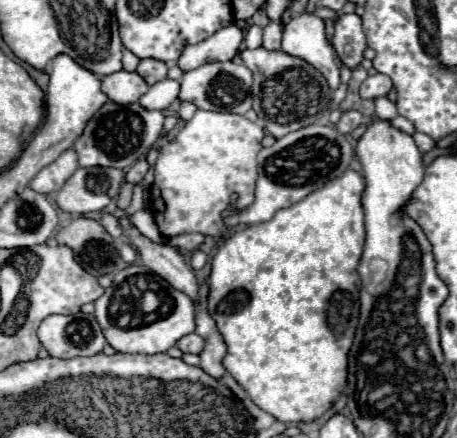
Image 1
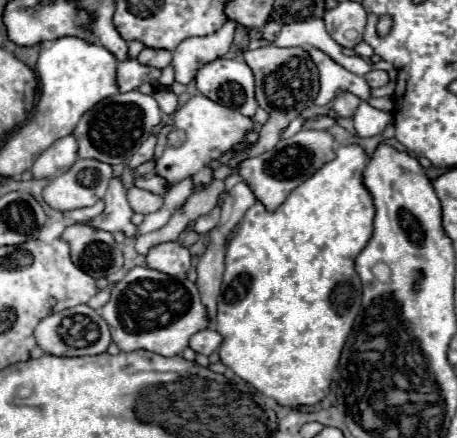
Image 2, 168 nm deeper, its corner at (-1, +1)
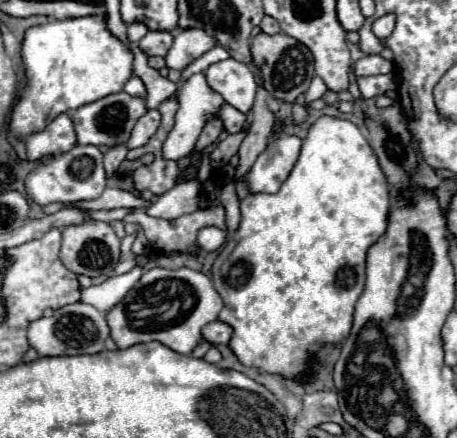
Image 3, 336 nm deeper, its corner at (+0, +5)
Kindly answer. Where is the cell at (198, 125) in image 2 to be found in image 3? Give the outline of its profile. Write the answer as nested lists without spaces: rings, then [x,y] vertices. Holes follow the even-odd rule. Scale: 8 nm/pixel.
[[[196,73],[192,75],[190,79],[186,79],[180,87],[180,91],[176,93],[176,99],[178,99],[178,113],[176,113],[176,121],[174,121],[174,127],[172,131],[168,133],[166,141],[164,141],[164,159],[170,159],[170,161],[178,161],[186,155],[192,153],[192,149],[196,147],[196,141],[204,129],[204,125],[216,117],[222,109],[222,105],[226,103],[222,99],[222,95],[218,95],[216,91],[212,91],[204,79],[204,73]]]

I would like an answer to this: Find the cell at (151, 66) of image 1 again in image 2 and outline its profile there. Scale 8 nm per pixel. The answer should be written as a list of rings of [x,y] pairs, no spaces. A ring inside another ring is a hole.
[[[145,47],[139,57],[137,57],[139,63],[143,65],[149,65],[149,67],[157,67],[157,69],[163,69],[171,63],[171,51],[167,49],[151,49],[151,47]]]

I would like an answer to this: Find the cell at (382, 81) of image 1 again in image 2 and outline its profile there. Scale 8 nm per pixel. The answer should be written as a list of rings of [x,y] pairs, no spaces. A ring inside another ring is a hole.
[[[371,69],[367,75],[365,75],[367,83],[371,87],[383,87],[387,81],[389,81],[389,73],[387,71],[379,71],[379,69]]]

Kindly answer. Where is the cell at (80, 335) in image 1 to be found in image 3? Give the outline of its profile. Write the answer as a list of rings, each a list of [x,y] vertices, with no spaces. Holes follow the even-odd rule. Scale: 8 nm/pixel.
[[[82,301],[56,309],[52,317],[40,317],[30,323],[28,327],[28,341],[38,351],[40,357],[52,355],[84,355],[84,353],[100,353],[104,351],[104,341],[108,339],[110,329],[106,325],[104,313],[96,307],[86,305]]]

